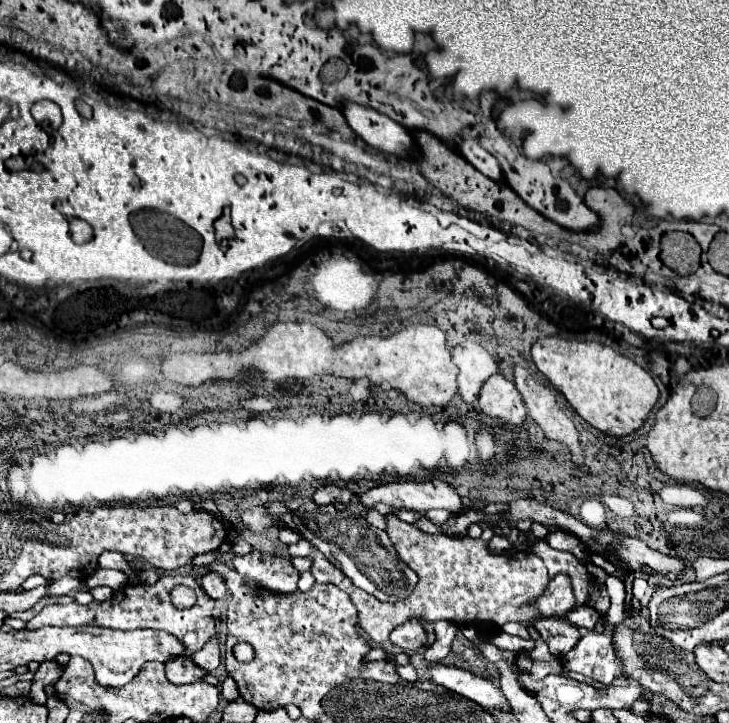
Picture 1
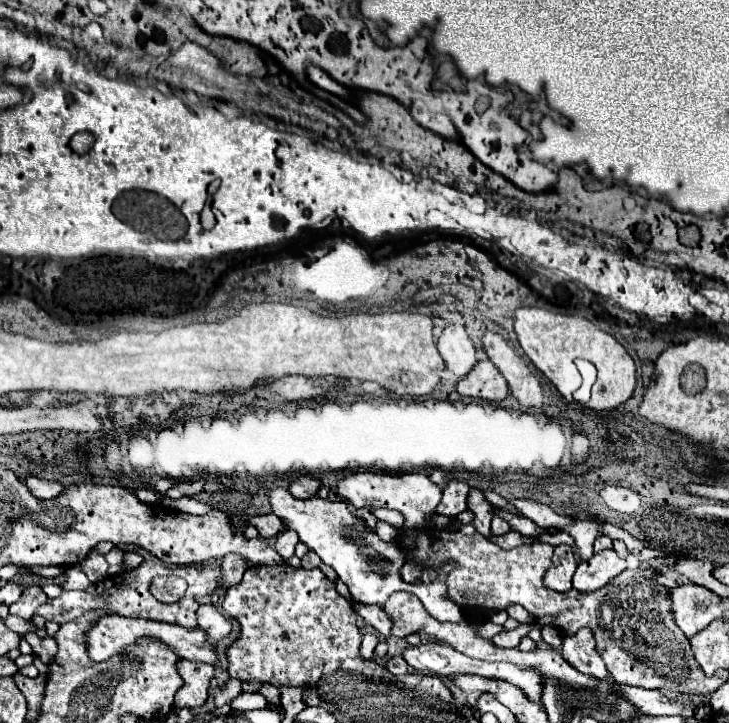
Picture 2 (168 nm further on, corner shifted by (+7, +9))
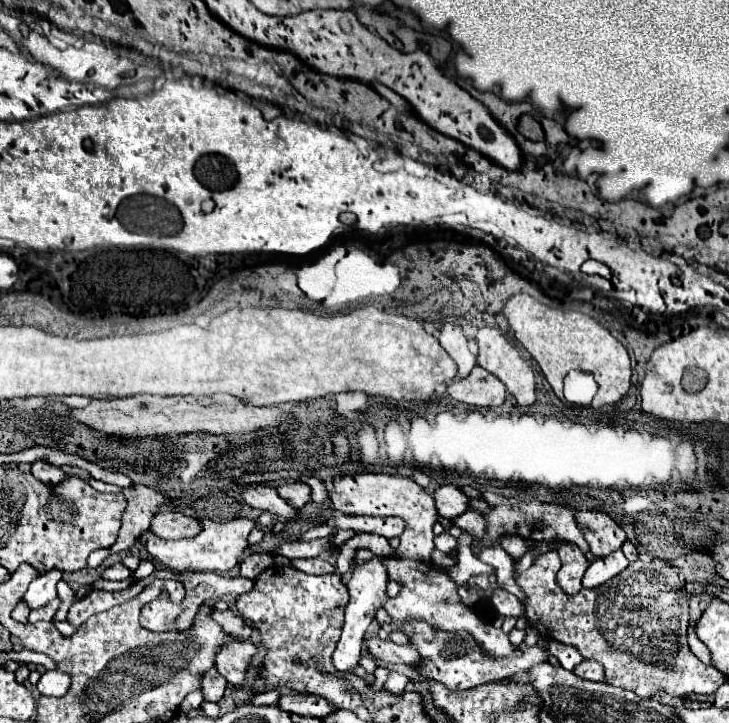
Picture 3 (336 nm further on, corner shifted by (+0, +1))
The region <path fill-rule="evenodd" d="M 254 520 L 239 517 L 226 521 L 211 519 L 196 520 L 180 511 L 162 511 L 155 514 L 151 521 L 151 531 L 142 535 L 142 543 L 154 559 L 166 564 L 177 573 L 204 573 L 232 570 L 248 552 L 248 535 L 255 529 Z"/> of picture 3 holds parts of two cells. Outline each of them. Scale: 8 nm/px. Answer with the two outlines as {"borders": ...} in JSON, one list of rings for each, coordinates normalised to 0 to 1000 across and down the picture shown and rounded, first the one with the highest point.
{"borders":[[[[232,705],[210,714],[206,736],[226,747],[248,747],[265,744],[276,732],[276,721],[269,716]]],[[[328,715],[310,721],[294,721],[289,718],[276,718],[276,736],[265,744],[248,747],[226,747],[207,736],[195,740],[189,750],[195,751],[211,773],[217,773],[228,780],[232,787],[243,793],[280,793],[280,791],[305,791],[306,788],[318,788],[324,780],[340,763],[340,740],[350,732],[348,719]]]]}

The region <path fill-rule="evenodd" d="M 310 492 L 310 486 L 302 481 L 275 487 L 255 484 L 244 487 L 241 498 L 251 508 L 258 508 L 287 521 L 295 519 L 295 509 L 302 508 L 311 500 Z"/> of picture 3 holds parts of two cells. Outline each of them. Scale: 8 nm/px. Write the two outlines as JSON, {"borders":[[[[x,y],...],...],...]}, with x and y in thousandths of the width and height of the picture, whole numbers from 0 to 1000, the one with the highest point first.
{"borders":[[[[414,665],[394,667],[384,672],[377,672],[377,676],[384,689],[388,689],[403,704],[414,703],[417,697],[427,692],[425,672]]],[[[357,669],[343,671],[331,678],[331,689],[344,703],[369,708],[385,719],[405,718],[405,704],[384,689],[377,674]]]]}

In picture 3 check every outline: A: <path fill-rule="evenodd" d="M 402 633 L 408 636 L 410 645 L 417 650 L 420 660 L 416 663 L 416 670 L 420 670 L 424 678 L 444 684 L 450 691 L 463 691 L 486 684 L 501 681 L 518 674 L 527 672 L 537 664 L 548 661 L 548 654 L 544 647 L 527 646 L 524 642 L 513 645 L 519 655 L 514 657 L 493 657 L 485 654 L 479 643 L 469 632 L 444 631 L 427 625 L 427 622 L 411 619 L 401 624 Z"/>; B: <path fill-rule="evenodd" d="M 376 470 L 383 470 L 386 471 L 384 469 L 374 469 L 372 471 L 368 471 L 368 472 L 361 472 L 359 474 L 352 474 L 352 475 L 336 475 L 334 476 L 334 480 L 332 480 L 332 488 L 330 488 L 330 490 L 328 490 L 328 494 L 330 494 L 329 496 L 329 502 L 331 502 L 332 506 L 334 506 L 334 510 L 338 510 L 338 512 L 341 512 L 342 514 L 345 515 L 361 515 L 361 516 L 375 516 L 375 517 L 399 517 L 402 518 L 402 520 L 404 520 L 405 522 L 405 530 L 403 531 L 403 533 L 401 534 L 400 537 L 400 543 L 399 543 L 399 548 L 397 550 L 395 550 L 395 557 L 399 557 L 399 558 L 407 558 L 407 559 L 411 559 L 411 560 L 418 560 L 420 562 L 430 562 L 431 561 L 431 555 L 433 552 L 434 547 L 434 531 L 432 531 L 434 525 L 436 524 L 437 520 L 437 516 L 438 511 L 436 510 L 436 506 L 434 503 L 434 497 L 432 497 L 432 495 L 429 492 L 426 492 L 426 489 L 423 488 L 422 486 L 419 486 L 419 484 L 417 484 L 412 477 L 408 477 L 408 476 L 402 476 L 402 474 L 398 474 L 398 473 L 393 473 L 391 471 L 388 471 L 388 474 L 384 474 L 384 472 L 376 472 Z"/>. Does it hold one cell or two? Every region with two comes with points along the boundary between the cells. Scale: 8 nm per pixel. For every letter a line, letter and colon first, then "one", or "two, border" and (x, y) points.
A: one
B: one

